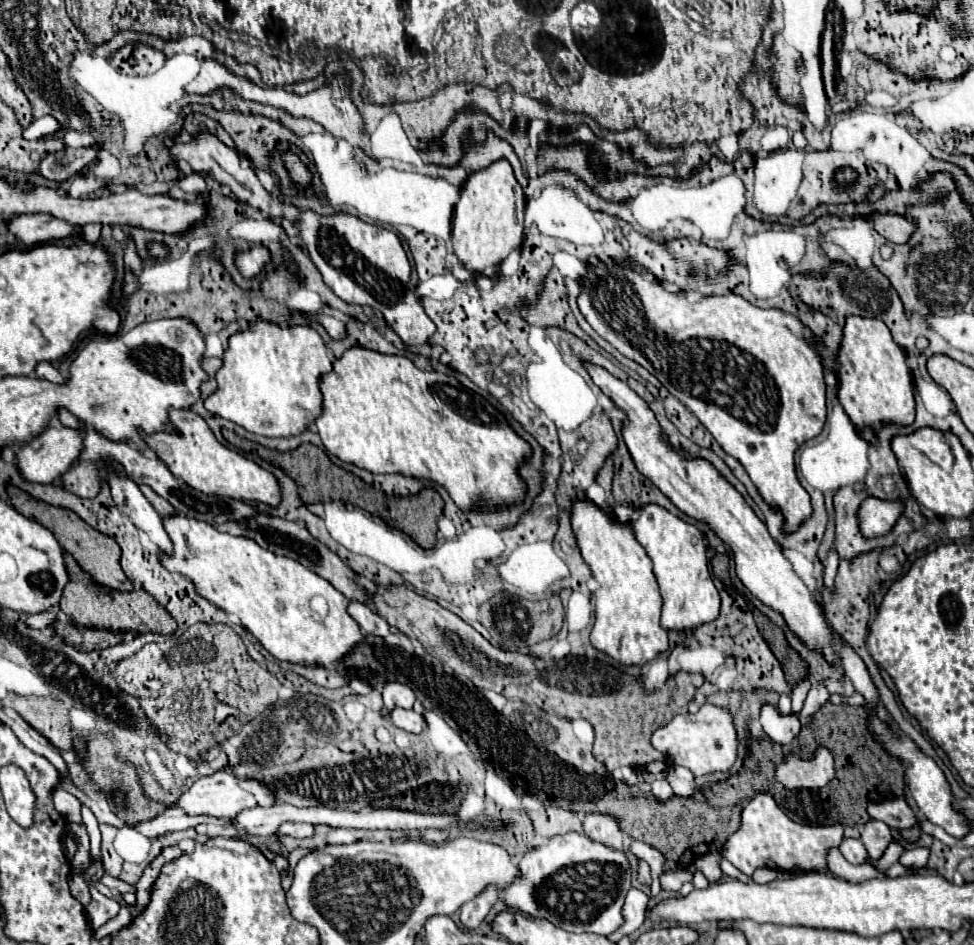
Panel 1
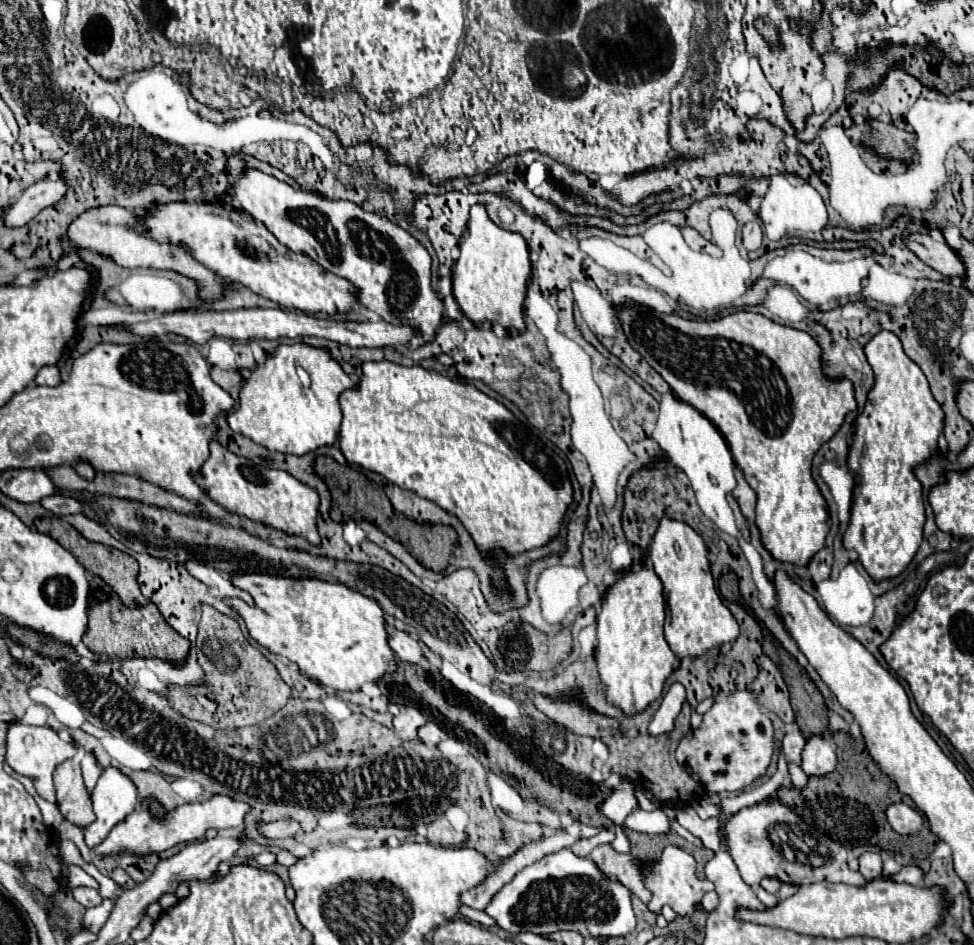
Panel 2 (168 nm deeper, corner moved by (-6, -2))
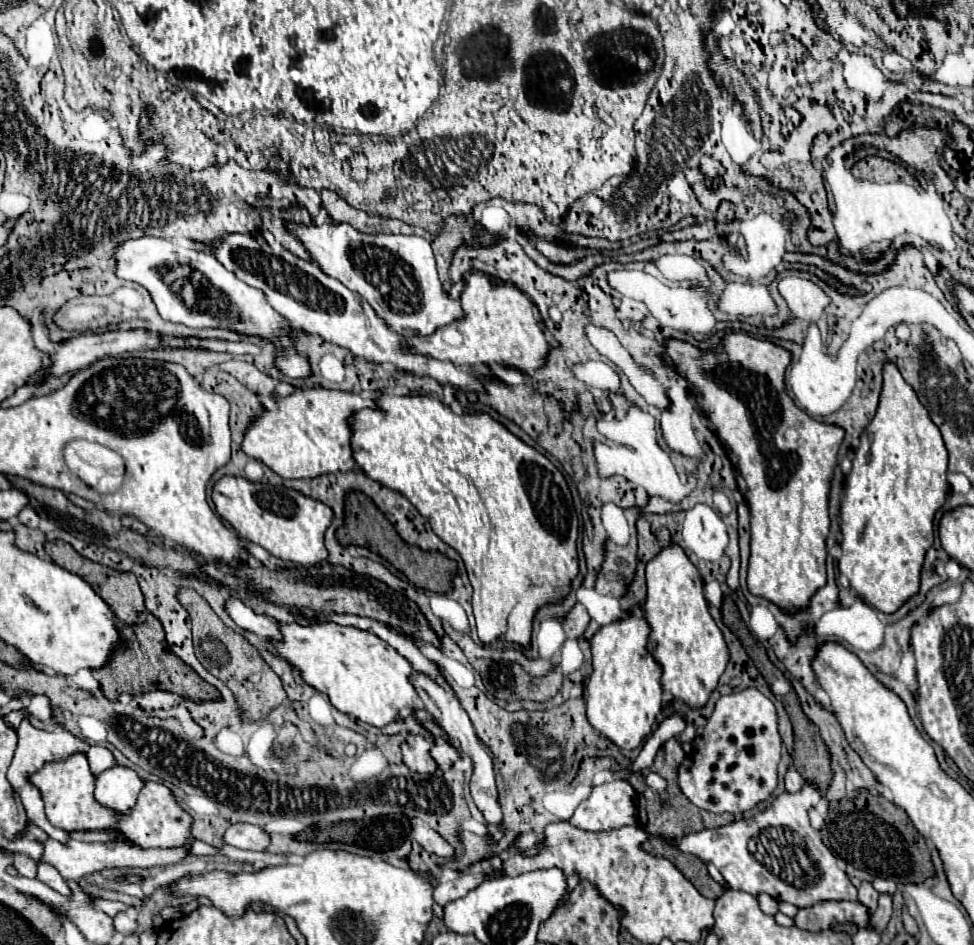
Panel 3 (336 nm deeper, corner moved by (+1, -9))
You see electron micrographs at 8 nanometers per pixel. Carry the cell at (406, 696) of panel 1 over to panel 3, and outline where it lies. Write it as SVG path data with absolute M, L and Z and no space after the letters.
M410 736L404 744L402 744L402 756L404 756L404 764L412 770L412 772L420 772L420 774L434 774L438 764L436 760L430 756L430 748L432 742L428 742L422 736Z

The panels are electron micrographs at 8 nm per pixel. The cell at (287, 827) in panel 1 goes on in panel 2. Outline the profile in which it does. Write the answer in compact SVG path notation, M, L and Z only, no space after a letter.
M281 819L281 821L275 821L275 823L261 823L261 831L265 837L269 839L283 839L283 837L293 837L297 831L301 829L301 825L297 821L291 821L291 819Z

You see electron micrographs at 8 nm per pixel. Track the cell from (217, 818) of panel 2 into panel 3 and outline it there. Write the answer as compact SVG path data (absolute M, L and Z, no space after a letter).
M48 838L46 842L42 842L44 852L38 860L38 864L50 864L54 866L60 876L64 880L80 880L84 874L92 874L92 872L100 872L104 868L150 868L150 866L166 866L166 864L174 864L180 862L184 856L188 856L188 844L182 848L152 848L152 850L144 850L138 848L132 842L78 842L78 840L68 840L66 844L56 842L52 838Z

